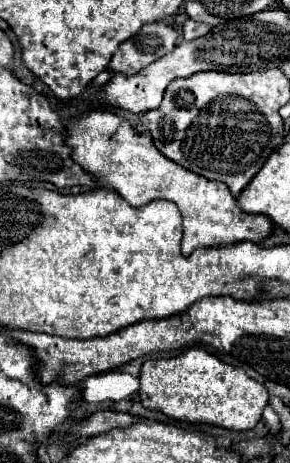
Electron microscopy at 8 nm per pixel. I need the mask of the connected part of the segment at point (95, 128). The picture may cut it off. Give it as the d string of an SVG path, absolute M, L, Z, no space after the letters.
M91 111L71 119L65 141L73 147L71 157L83 169L87 169L87 173L91 173L99 185L119 191L127 203L147 205L149 201L157 199L173 201L183 215L185 233L181 249L185 257L189 257L197 247L221 247L243 241L261 243L273 231L271 219L267 219L267 215L243 211L225 183L209 181L179 167L177 163L171 163L165 155L159 155L151 143L151 135L139 135L125 119L119 119L111 111Z

